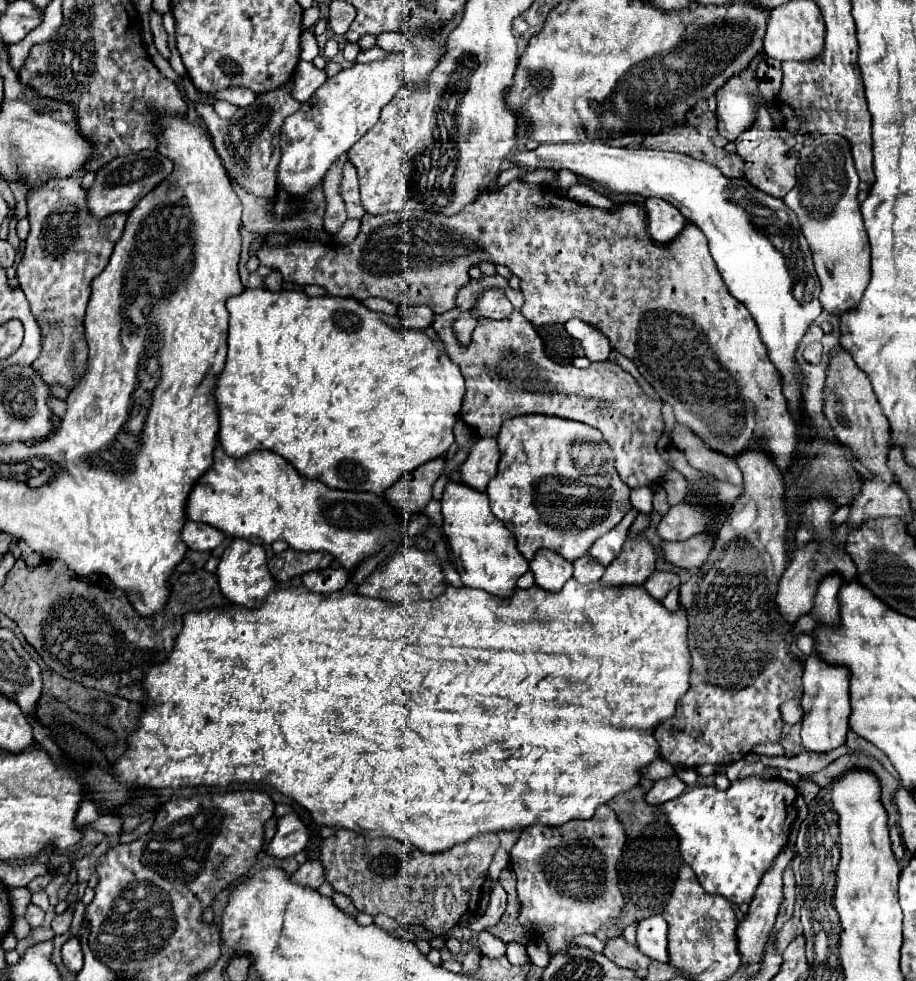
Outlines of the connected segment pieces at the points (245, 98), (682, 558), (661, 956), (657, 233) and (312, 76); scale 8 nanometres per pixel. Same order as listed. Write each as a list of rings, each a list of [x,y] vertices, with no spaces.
[[[230,87],[230,89],[222,89],[222,91],[214,91],[214,93],[206,93],[214,99],[224,99],[236,107],[246,107],[250,103],[254,103],[256,99],[256,93],[254,91],[248,91],[246,87]]]
[[[700,533],[692,539],[686,539],[682,543],[664,543],[662,545],[662,553],[664,553],[664,561],[680,567],[680,569],[698,569],[702,565],[702,561],[706,561],[706,555],[710,553],[712,547],[712,537],[706,533]]]
[[[652,915],[652,917],[642,919],[638,923],[636,945],[646,957],[666,963],[668,961],[668,951],[666,951],[668,939],[666,939],[666,935],[668,935],[668,925],[666,925],[664,917]]]
[[[650,197],[646,199],[644,207],[648,211],[650,237],[660,245],[672,243],[686,227],[686,219],[682,219],[682,213],[664,199]]]
[[[300,61],[296,65],[294,71],[294,87],[290,91],[290,95],[300,101],[306,103],[310,99],[310,95],[326,81],[326,73],[324,69],[316,69],[312,63],[308,61]]]

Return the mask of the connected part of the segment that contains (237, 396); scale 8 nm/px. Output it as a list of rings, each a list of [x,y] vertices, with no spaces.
[[[246,289],[244,293],[228,299],[230,313],[230,343],[228,343],[228,359],[222,375],[218,377],[216,397],[220,411],[220,441],[224,451],[230,457],[242,457],[254,449],[270,449],[290,461],[296,471],[308,479],[318,479],[330,489],[342,491],[370,491],[384,493],[388,487],[396,483],[402,475],[418,469],[422,463],[444,457],[450,445],[454,443],[452,427],[458,419],[462,401],[464,401],[464,385],[462,373],[458,365],[444,353],[444,345],[440,341],[432,341],[424,331],[408,329],[402,325],[386,325],[382,315],[370,311],[356,299],[342,297],[308,297],[304,291],[281,290],[278,293],[268,289]]]

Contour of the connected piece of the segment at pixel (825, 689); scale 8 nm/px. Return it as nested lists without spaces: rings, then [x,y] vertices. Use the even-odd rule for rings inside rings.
[[[812,653],[804,661],[804,719],[802,719],[802,747],[810,753],[828,753],[846,743],[850,699],[848,699],[848,671],[846,667],[826,665],[818,653]]]

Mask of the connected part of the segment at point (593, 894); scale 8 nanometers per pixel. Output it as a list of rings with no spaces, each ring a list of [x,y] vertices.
[[[600,805],[592,819],[570,821],[562,827],[532,825],[526,827],[518,843],[510,851],[510,867],[518,877],[518,899],[522,903],[520,925],[524,925],[532,937],[544,939],[550,945],[550,953],[568,947],[568,941],[582,933],[594,933],[606,921],[614,921],[622,913],[624,897],[618,889],[618,855],[622,855],[622,843],[626,841],[624,829],[616,813],[608,805]]]

